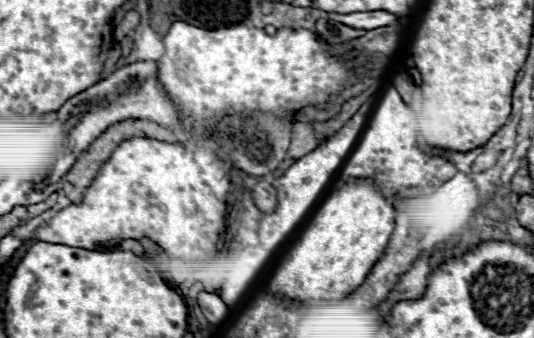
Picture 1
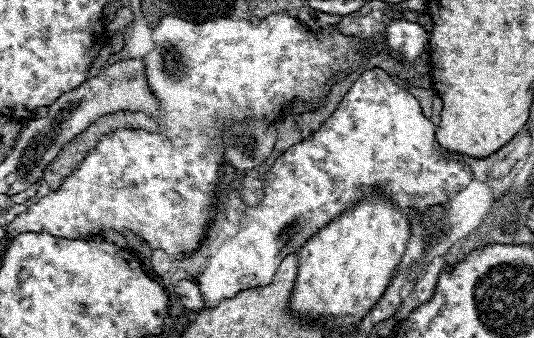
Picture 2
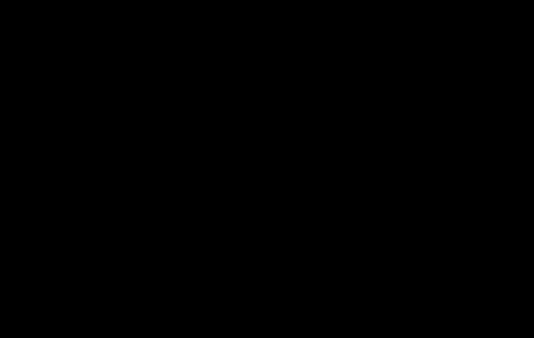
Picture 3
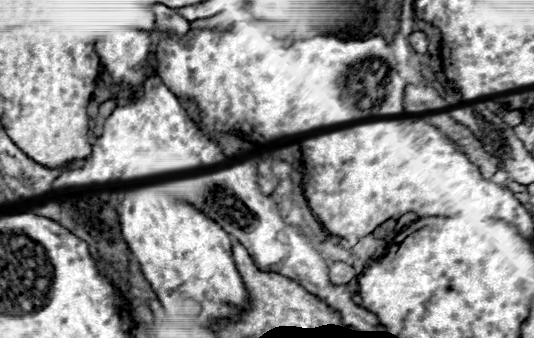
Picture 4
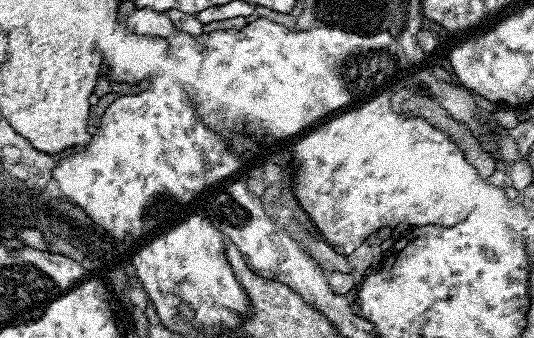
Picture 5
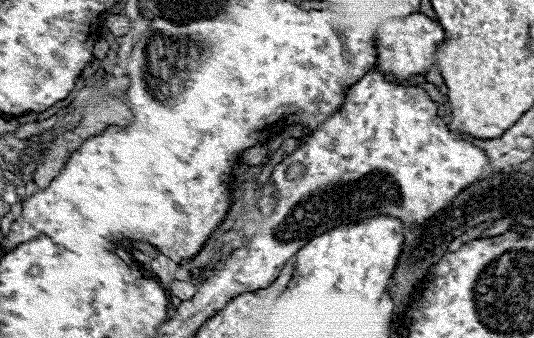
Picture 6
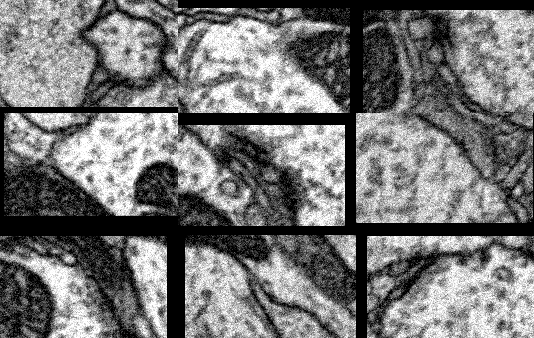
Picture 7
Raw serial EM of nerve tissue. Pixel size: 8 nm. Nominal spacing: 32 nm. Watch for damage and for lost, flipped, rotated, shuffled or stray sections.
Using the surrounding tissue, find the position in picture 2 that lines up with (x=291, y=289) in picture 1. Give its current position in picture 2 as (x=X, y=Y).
(x=317, y=305)

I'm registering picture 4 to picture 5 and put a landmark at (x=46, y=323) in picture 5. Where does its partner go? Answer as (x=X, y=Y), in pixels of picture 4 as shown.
(x=50, y=315)

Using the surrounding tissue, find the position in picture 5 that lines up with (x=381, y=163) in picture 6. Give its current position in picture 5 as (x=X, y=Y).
(x=158, y=178)

